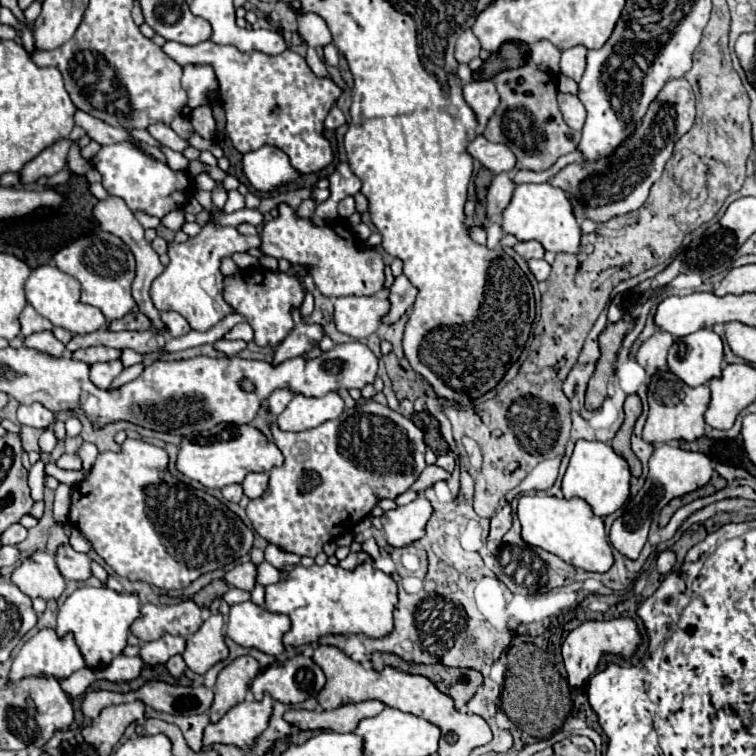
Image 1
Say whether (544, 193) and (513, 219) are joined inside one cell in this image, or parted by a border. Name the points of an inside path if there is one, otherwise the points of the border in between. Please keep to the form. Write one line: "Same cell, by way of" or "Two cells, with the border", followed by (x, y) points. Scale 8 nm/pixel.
Same cell, by way of (514, 219)

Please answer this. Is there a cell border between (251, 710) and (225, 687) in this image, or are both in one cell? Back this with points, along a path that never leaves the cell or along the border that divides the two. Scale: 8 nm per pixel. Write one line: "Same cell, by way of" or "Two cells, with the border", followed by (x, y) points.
Two cells, with the border (209, 722), (217, 723), (234, 705), (238, 705), (238, 703), (242, 703), (242, 701), (248, 698)

